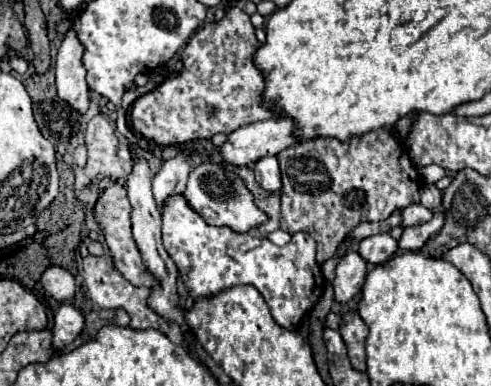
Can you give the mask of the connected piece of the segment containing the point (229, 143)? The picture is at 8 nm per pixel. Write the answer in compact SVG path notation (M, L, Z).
M286 117L244 125L232 131L220 145L220 159L234 167L248 167L262 157L278 155L282 149L296 145L292 131L294 123L286 121Z

